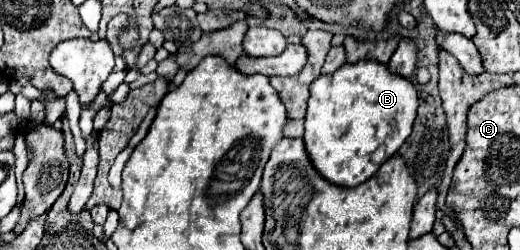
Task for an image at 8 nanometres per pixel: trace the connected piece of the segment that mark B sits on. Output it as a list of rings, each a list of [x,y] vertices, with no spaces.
[[[362,59],[354,65],[344,63],[336,73],[320,75],[312,83],[308,111],[304,117],[304,149],[308,159],[312,161],[314,169],[318,169],[318,173],[330,183],[336,183],[338,187],[356,187],[368,181],[380,169],[380,165],[402,147],[412,131],[416,109],[416,87],[408,79],[390,73],[388,67],[378,61]]]

